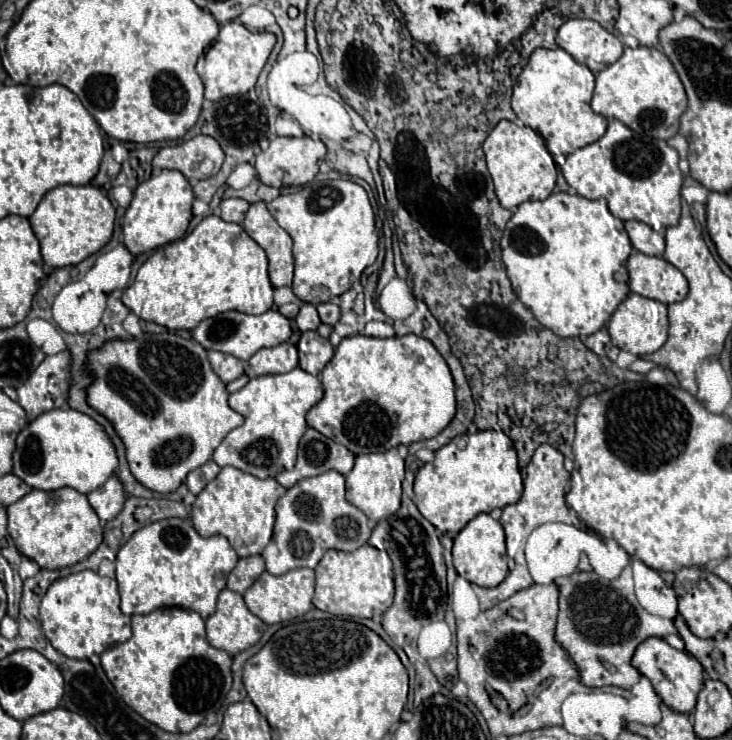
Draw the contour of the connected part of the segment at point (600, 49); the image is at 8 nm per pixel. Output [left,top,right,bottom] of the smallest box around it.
[556,19,624,75]

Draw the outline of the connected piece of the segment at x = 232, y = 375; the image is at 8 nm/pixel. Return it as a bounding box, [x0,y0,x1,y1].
[208,351,246,383]

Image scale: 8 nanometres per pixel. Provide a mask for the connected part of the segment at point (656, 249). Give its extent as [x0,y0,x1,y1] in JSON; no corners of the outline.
[624,221,664,257]

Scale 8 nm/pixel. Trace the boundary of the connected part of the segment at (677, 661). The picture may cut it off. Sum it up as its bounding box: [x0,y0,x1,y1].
[632,637,704,713]

